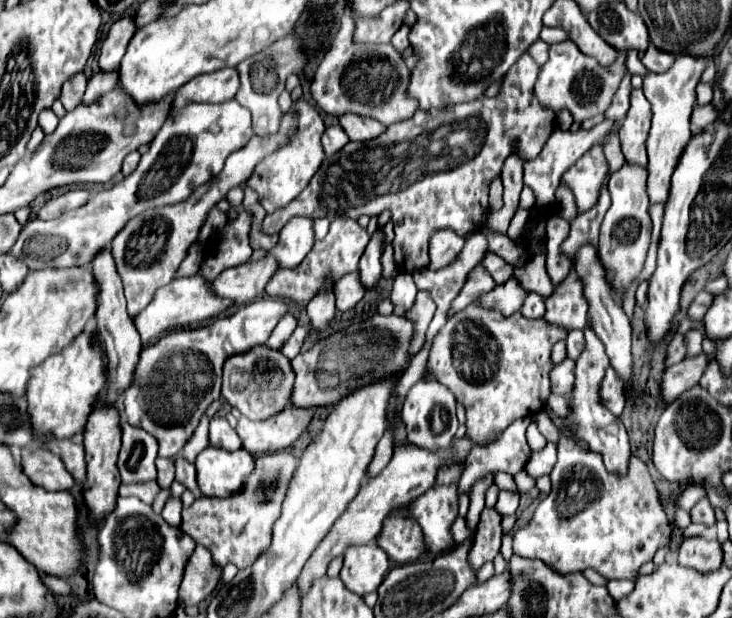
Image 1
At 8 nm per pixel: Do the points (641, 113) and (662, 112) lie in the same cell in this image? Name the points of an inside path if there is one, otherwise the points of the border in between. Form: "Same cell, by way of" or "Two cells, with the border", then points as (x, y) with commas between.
Two cells, with the border (642, 88), (645, 97), (647, 97), (652, 107), (652, 123), (648, 134), (648, 139), (646, 140), (646, 150), (648, 153), (648, 165), (646, 166)

